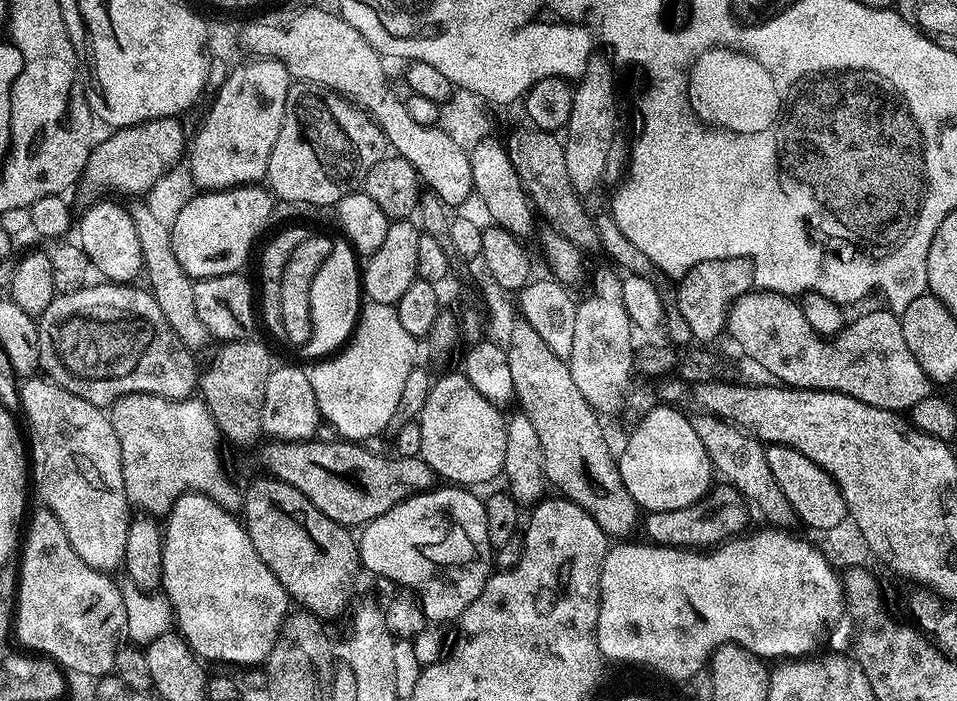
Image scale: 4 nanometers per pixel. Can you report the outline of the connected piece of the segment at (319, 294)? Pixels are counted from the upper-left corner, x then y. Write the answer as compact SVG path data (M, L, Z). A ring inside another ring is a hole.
M343 238L333 239L330 255L326 262L322 262L318 274L314 274L314 286L310 286L312 333L302 346L305 361L315 362L321 358L331 357L352 337L362 307L362 268L356 263L358 257L352 245Z

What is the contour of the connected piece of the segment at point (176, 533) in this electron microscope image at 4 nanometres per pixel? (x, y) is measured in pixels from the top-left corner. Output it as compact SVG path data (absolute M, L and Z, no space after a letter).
M186 492L166 513L162 531L162 592L170 600L175 627L184 641L204 662L222 660L241 666L263 665L274 646L284 617L290 611L290 597L278 578L274 578L270 566L258 558L258 550L254 550L254 542L250 542L250 534L243 523L208 496L200 492Z

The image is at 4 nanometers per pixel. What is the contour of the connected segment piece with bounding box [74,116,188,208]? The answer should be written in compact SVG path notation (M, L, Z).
M167 116L166 119L152 119L111 131L108 138L93 147L83 174L76 183L74 193L79 207L85 208L97 203L112 193L109 190L130 196L146 195L166 172L181 161L185 153L188 136L185 136L180 123L177 117Z

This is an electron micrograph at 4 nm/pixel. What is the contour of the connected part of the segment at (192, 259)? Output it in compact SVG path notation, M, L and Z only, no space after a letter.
M260 186L204 190L193 194L171 225L174 256L179 266L196 280L240 272L252 252L252 243L272 216L272 204L273 197Z

